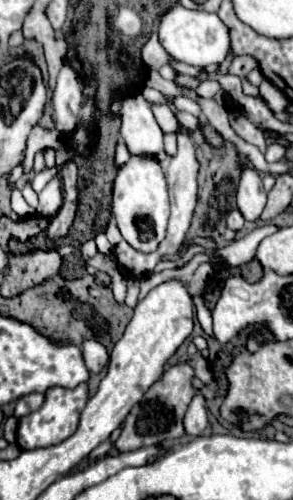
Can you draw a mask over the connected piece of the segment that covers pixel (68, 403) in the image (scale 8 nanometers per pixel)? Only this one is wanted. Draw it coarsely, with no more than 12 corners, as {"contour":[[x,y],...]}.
{"contour":[[87,385],[53,387],[39,411],[17,423],[21,449],[71,437],[87,403]]}

